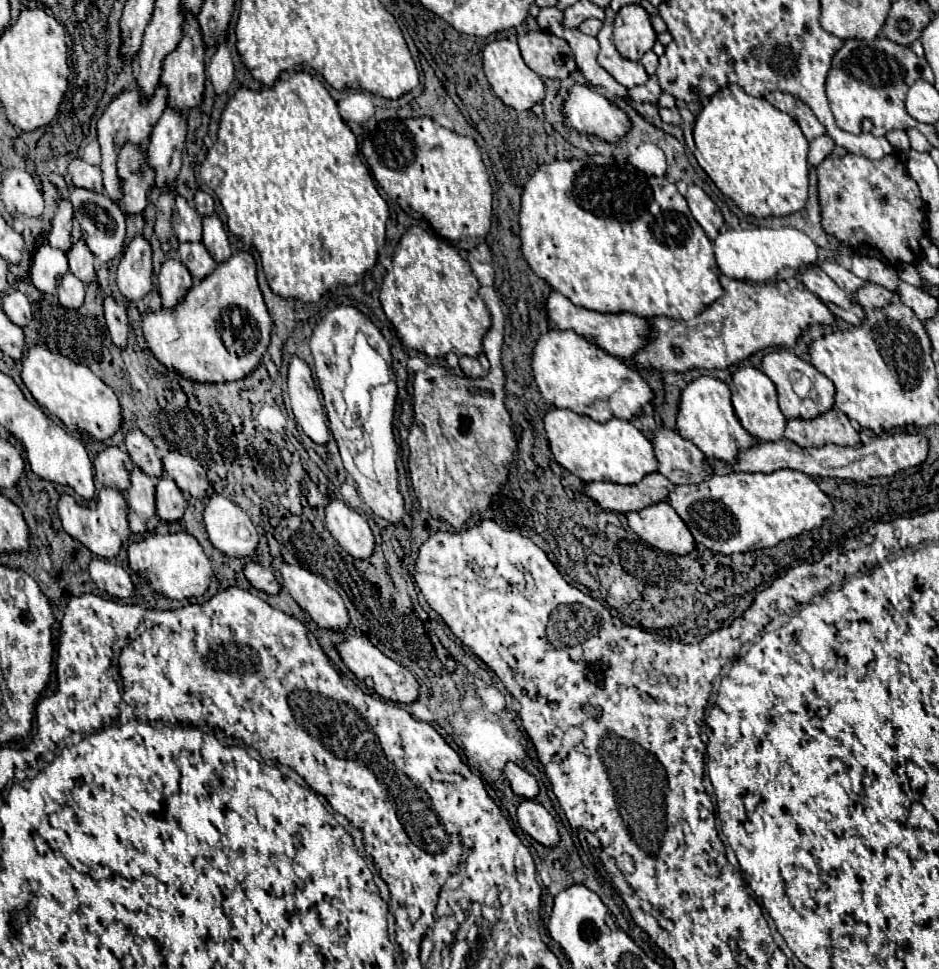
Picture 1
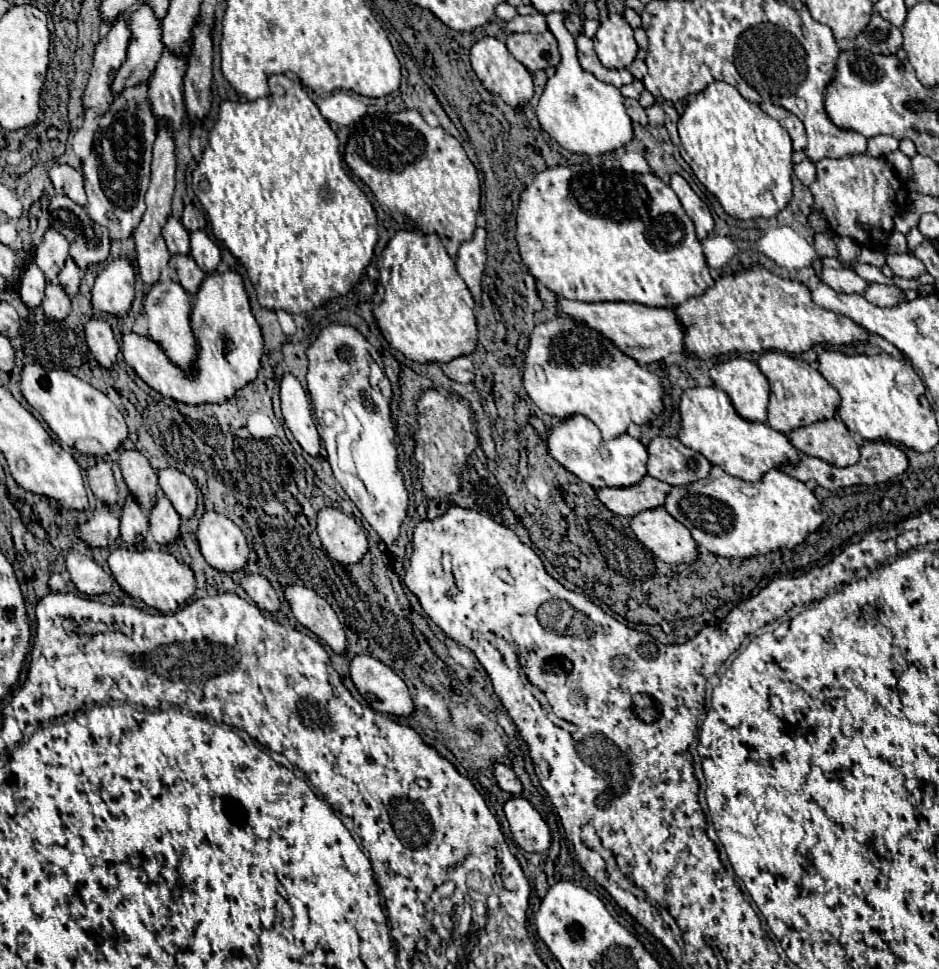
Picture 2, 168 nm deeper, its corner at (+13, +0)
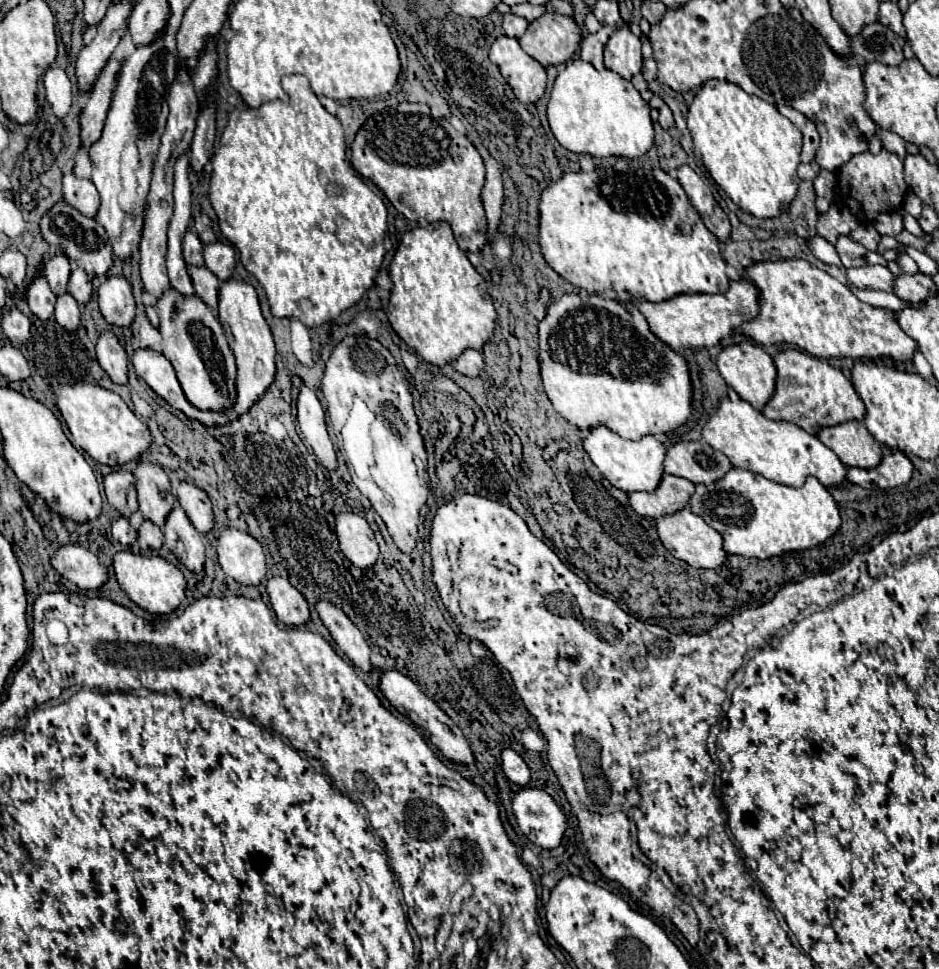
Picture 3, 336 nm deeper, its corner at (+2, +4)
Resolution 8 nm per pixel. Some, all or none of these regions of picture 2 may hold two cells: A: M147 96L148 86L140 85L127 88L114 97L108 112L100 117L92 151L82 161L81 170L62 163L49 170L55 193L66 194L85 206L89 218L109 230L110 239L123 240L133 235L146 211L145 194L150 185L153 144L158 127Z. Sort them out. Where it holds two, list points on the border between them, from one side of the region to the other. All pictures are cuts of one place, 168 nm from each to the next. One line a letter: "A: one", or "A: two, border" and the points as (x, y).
A: two, border (82, 170), (86, 195), (85, 205)

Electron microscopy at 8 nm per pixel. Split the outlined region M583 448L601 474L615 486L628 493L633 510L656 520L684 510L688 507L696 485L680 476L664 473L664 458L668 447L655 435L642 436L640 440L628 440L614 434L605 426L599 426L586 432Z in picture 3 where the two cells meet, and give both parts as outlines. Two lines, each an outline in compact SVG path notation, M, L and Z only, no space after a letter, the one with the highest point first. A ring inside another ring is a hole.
M599 426L586 432L583 448L601 474L615 486L625 492L653 492L658 488L664 475L664 458L668 447L655 435L642 436L640 440L628 440L614 434L605 426Z
M664 473L655 491L628 493L629 503L640 516L658 520L687 508L695 490L693 482Z

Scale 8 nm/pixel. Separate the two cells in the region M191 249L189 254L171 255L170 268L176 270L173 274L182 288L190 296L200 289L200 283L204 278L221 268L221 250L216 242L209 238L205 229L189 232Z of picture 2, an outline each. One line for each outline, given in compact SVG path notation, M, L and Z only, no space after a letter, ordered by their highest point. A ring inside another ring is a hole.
M205 229L193 230L190 234L190 255L194 258L194 261L200 269L206 273L211 274L212 271L216 271L221 268L221 250L216 242L209 238Z
M173 254L171 255L170 268L176 270L176 275L173 274L177 282L182 285L182 288L189 293L190 296L196 294L200 289L200 283L207 276L205 272L196 264L192 255L189 254Z

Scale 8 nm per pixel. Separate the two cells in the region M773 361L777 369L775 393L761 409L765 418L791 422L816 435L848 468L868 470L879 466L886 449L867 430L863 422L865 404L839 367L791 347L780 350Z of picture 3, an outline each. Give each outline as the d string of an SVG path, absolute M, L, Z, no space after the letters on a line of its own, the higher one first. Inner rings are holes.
M791 347L780 350L773 361L777 369L775 393L761 409L765 418L791 422L813 435L817 435L822 428L864 420L865 404L839 367L833 367L826 359Z
M863 421L844 422L822 428L816 436L848 468L875 468L879 466L886 452L884 446L867 430Z

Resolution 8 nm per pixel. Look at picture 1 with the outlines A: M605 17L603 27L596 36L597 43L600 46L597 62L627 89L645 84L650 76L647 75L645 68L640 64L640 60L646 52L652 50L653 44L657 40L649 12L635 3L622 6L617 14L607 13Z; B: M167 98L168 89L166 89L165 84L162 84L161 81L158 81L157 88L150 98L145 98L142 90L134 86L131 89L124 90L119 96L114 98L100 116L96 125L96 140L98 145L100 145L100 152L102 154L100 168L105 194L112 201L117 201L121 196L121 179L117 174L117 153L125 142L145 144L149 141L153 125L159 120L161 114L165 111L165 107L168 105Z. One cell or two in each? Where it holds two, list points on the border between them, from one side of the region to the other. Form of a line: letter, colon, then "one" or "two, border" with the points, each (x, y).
A: two, border (614, 15), (612, 23), (614, 48), (625, 58), (639, 62)
B: one

